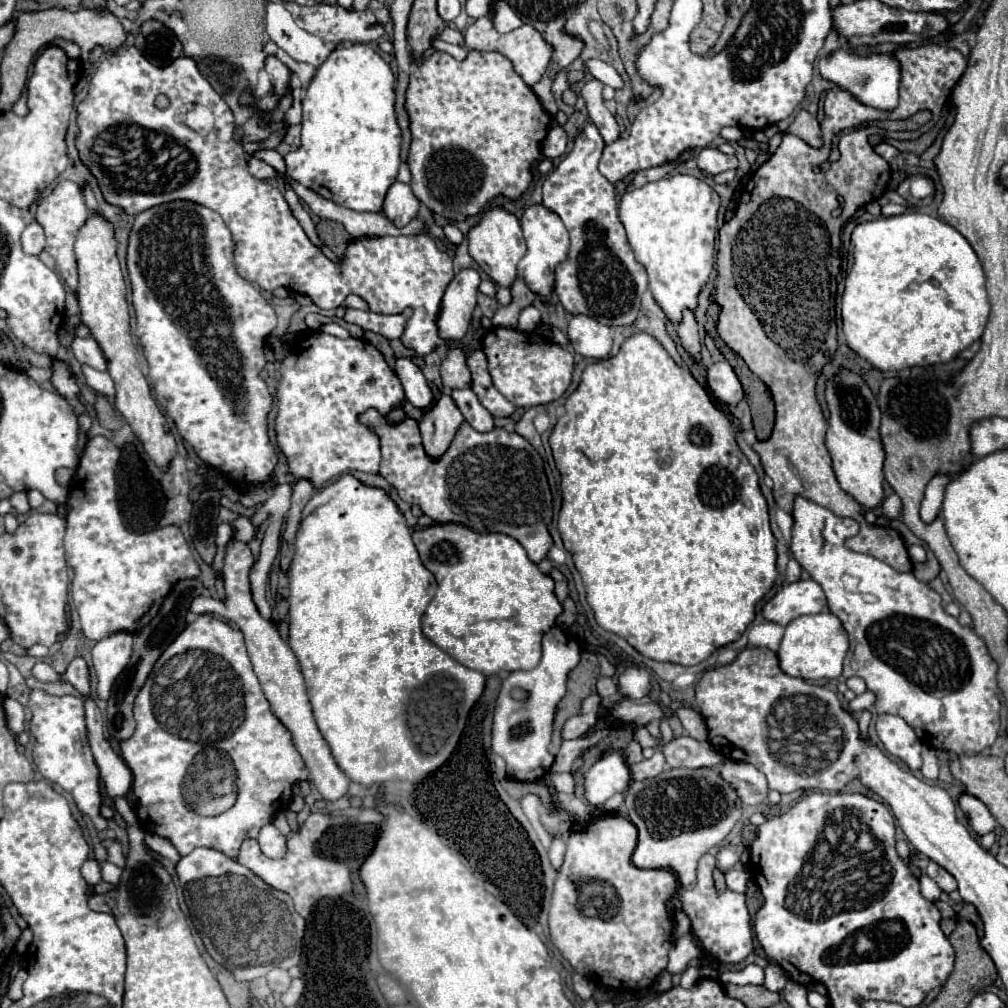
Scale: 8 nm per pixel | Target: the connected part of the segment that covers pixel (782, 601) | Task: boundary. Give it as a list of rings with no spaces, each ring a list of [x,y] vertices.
[[[807,578],[785,584],[769,602],[765,602],[761,612],[765,620],[775,622],[779,626],[787,626],[791,620],[805,614],[817,614],[823,608],[825,594],[821,586],[815,580]]]

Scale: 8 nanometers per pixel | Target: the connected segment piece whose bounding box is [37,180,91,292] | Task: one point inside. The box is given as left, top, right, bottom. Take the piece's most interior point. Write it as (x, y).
(62, 213)

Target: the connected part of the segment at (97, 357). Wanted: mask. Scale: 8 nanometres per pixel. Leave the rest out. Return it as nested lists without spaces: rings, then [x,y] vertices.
[[[75,338],[71,344],[71,350],[81,364],[87,364],[101,372],[107,370],[107,360],[103,356],[103,350],[93,338]]]

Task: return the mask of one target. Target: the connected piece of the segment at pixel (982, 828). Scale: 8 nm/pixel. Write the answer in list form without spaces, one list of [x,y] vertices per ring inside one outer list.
[[[967,792],[959,794],[959,808],[965,812],[967,822],[971,824],[971,828],[973,828],[977,834],[987,834],[987,832],[991,832],[991,830],[995,828],[995,824],[997,824],[995,818],[991,816],[991,812],[987,810],[987,806],[985,806],[979,798],[975,798],[975,796],[967,794]]]

